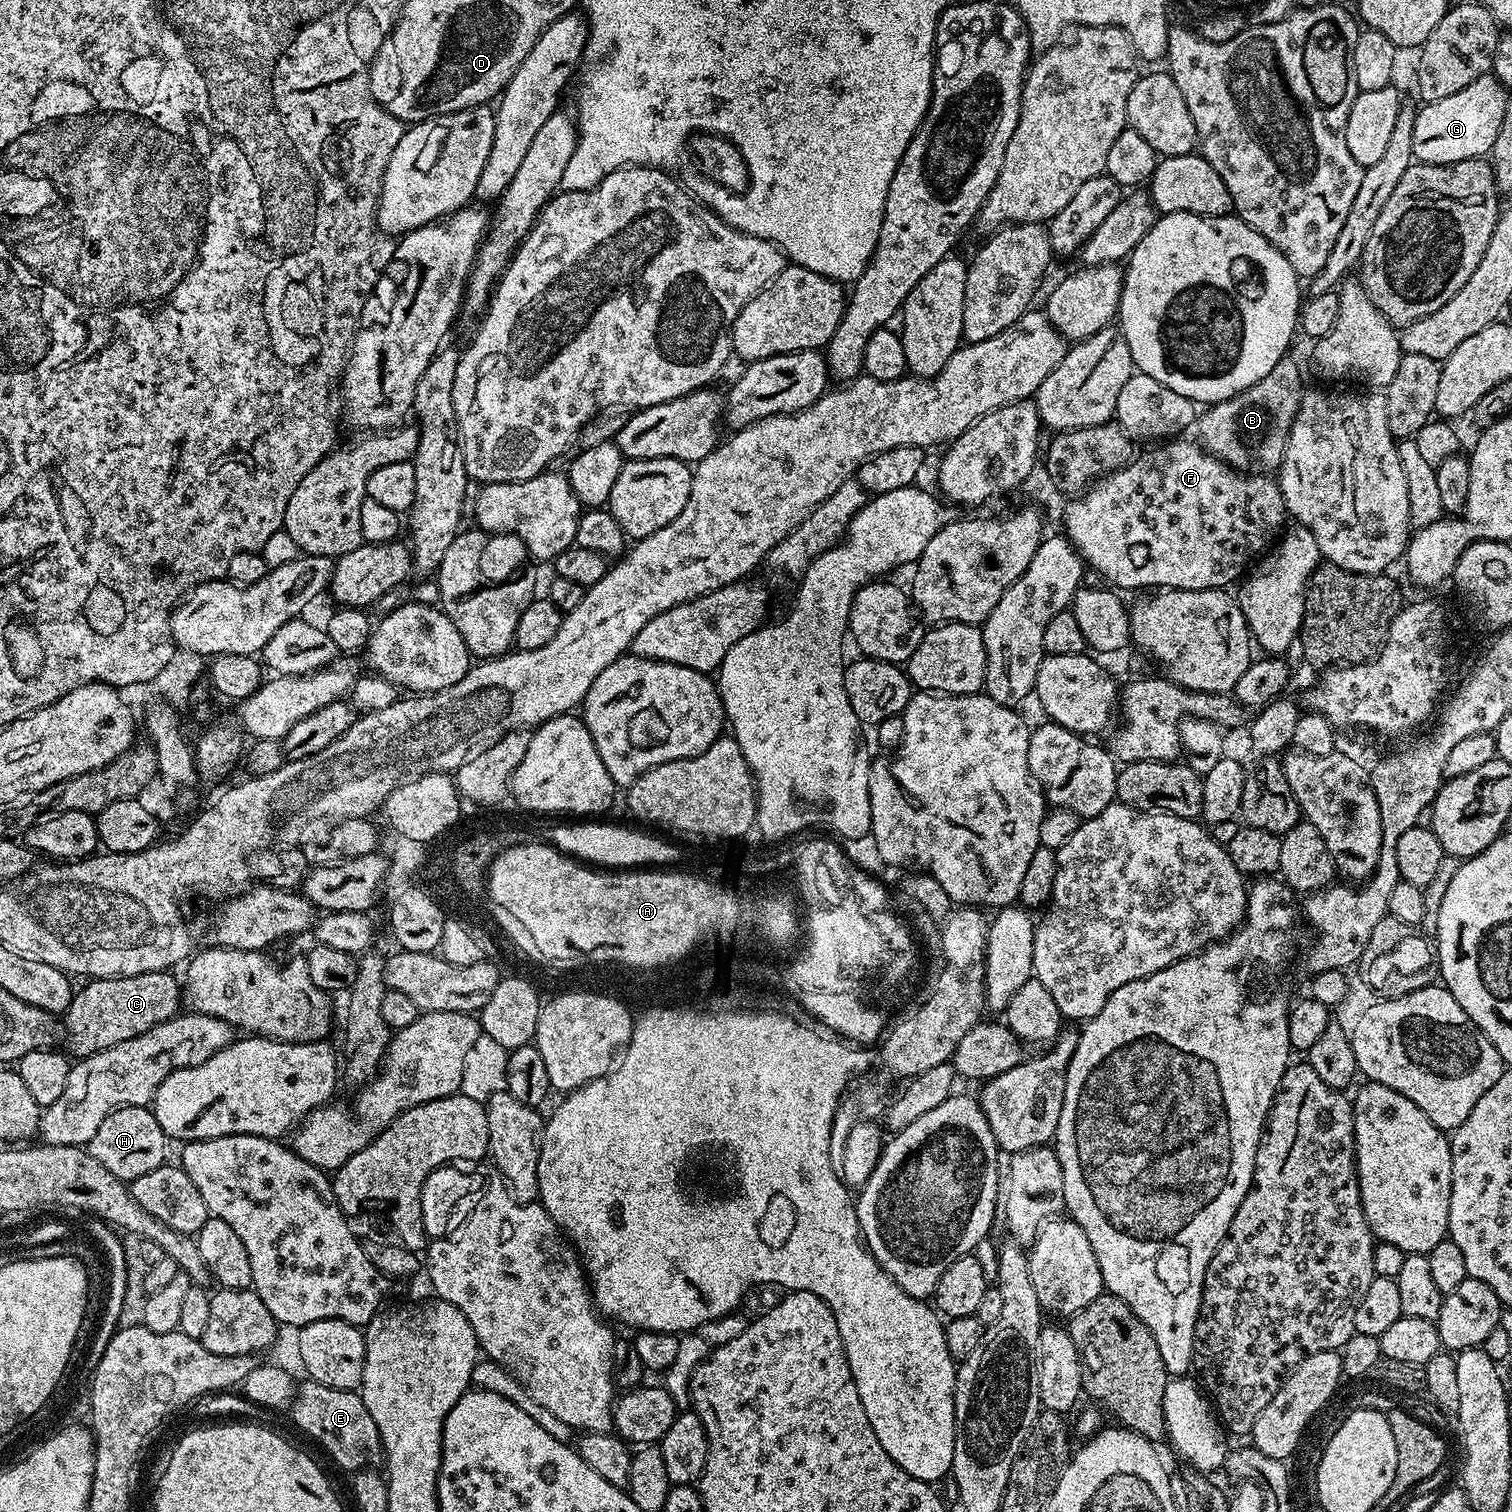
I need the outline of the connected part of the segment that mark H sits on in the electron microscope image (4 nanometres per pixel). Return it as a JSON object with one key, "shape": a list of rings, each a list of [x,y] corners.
{"shape":[[[122,1106],[111,1112],[102,1126],[98,1126],[86,1149],[120,1180],[131,1182],[142,1178],[142,1174],[150,1174],[150,1170],[158,1170],[166,1163],[167,1156],[164,1155],[168,1152],[168,1144],[169,1137],[165,1136],[162,1126],[158,1126],[158,1118],[151,1107]]]}

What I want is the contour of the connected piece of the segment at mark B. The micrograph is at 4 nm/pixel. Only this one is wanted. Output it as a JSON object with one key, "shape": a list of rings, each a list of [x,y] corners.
{"shape":[[[1291,358],[1282,359],[1278,362],[1278,366],[1274,366],[1274,370],[1270,370],[1270,374],[1266,374],[1266,378],[1262,378],[1254,386],[1242,390],[1229,400],[1220,400],[1217,404],[1205,407],[1194,424],[1194,431],[1200,435],[1198,443],[1205,452],[1216,456],[1222,463],[1234,469],[1247,470],[1252,474],[1271,473],[1279,469],[1284,457],[1290,426],[1298,412],[1301,395],[1299,366]]]}

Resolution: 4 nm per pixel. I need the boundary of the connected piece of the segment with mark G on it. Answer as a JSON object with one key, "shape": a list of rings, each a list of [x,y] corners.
{"shape":[[[1492,74],[1474,78],[1470,86],[1462,86],[1458,94],[1450,94],[1450,98],[1438,98],[1427,101],[1416,114],[1414,122],[1413,154],[1422,164],[1453,164],[1463,160],[1475,160],[1489,155],[1494,146],[1494,138],[1498,134],[1498,126],[1502,126],[1502,114],[1506,112],[1506,102],[1510,99],[1504,85]]]}

